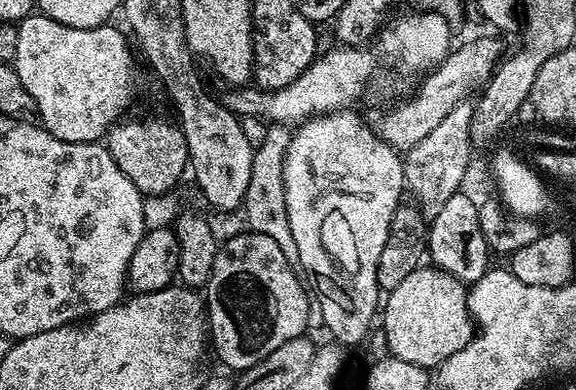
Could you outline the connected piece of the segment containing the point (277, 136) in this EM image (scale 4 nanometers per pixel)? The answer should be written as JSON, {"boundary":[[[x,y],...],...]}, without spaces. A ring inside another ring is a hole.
{"boundary":[[[270,126],[265,129],[262,142],[253,149],[250,185],[244,195],[242,213],[246,216],[245,225],[249,231],[274,239],[296,276],[303,277],[305,270],[301,266],[301,259],[298,258],[298,246],[295,245],[294,236],[290,231],[289,216],[286,214],[284,160],[291,133],[291,129],[286,126]]]}

